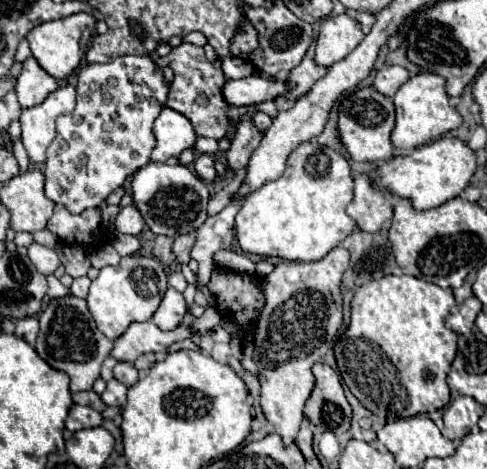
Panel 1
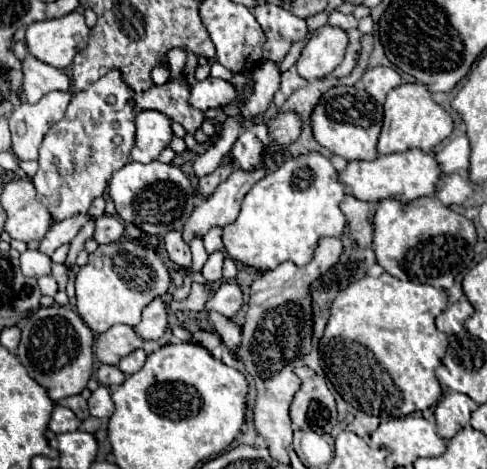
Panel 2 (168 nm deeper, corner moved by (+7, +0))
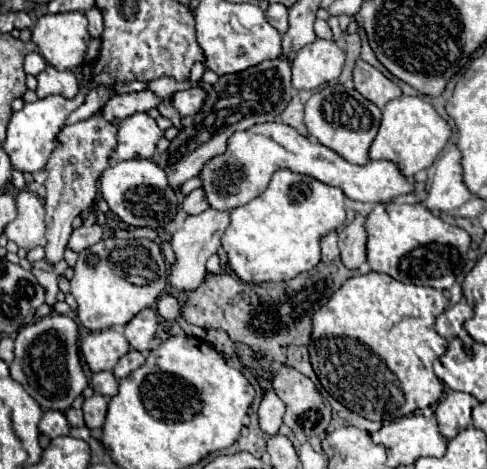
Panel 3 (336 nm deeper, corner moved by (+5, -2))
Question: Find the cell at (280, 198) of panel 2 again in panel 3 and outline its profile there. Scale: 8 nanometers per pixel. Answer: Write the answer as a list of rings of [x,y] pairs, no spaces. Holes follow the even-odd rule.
[[[279,170],[271,178],[269,186],[251,202],[237,206],[231,212],[231,224],[227,226],[221,242],[229,256],[229,266],[243,282],[279,282],[291,280],[301,272],[309,272],[319,262],[319,242],[325,234],[345,224],[345,194],[341,188],[327,186],[311,176],[297,174],[291,170]]]

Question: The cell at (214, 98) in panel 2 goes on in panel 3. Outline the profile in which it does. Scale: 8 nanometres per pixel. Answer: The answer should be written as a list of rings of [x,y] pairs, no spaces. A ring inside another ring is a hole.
[[[193,86],[185,92],[177,92],[173,96],[173,104],[181,116],[193,116],[199,112],[205,98],[207,98],[207,92],[201,86]]]

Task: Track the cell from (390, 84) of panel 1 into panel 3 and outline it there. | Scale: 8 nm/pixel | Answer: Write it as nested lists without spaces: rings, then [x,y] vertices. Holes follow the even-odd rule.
[[[363,60],[355,62],[353,82],[355,82],[355,88],[367,100],[371,100],[373,104],[377,104],[379,108],[383,108],[389,100],[401,96],[401,88],[397,86],[395,80],[387,78],[385,74],[381,74],[377,68],[373,68],[371,64],[367,64]]]

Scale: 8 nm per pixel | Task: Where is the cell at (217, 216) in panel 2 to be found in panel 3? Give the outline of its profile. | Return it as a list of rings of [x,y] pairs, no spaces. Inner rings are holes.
[[[207,208],[201,214],[195,216],[187,216],[185,222],[173,232],[173,240],[171,246],[175,250],[177,256],[177,264],[171,266],[171,276],[169,282],[175,290],[197,290],[203,280],[205,280],[205,262],[211,254],[215,254],[221,248],[221,236],[225,232],[225,228],[229,226],[229,210],[215,210],[215,208]]]

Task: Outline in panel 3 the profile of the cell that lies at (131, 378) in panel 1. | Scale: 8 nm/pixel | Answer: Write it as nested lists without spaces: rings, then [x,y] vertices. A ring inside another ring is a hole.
[[[95,372],[91,378],[91,384],[93,384],[95,392],[109,396],[109,398],[115,396],[115,392],[119,390],[119,382],[117,382],[113,372]]]

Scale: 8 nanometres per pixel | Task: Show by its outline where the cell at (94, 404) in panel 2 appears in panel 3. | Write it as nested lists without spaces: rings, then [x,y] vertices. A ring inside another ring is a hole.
[[[93,394],[91,398],[87,398],[83,402],[83,412],[85,412],[85,424],[95,430],[95,428],[101,428],[105,424],[105,418],[107,418],[107,404],[109,404],[109,398],[103,396],[103,394]]]

